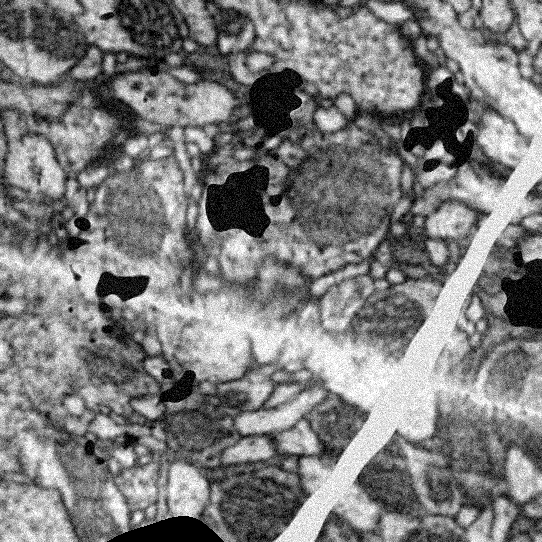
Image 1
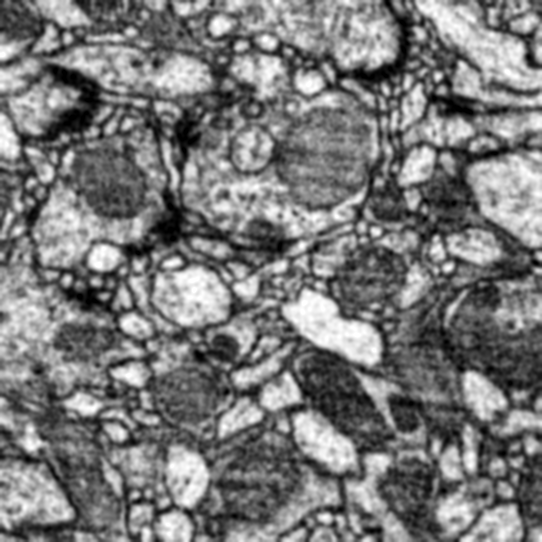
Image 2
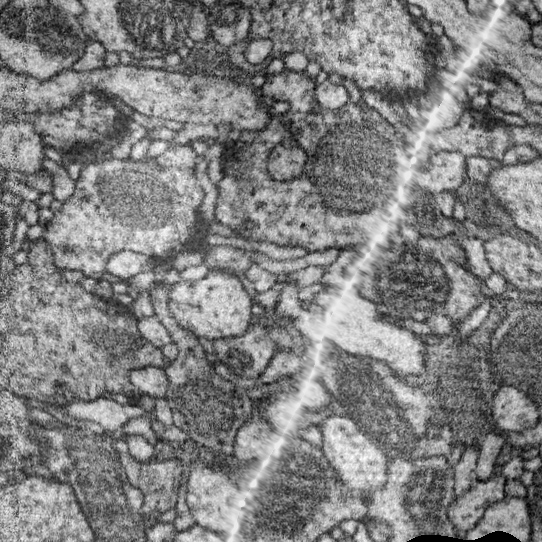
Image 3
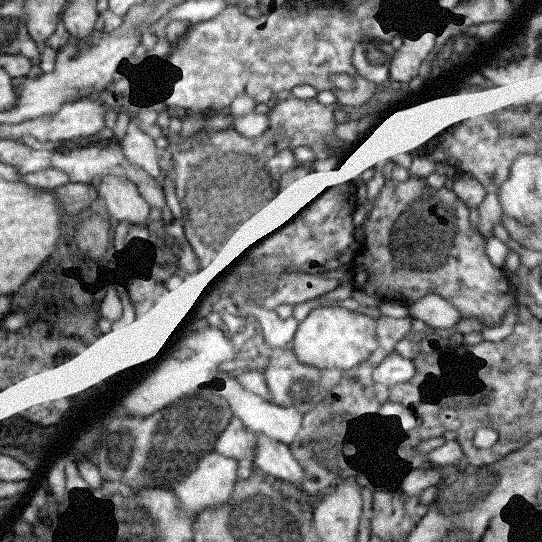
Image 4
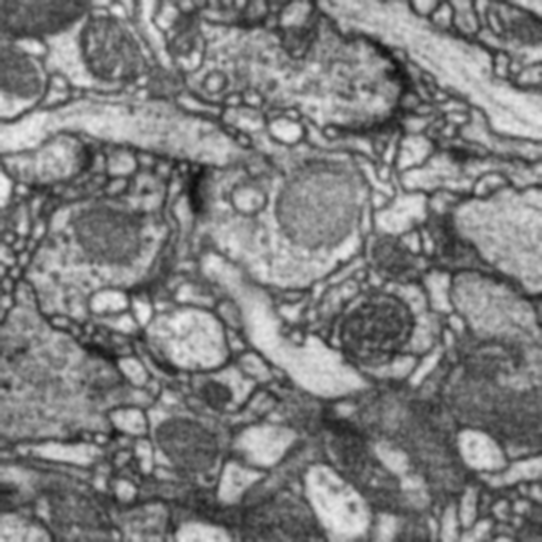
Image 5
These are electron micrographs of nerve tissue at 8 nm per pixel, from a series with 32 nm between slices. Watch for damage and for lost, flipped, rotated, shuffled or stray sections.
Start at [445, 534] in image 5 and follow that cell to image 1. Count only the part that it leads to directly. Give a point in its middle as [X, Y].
[480, 533]

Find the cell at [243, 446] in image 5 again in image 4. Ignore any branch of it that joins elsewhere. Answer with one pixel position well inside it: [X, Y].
[233, 444]

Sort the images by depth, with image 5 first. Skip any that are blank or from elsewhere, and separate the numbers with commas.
5, 3, 2, 1, 4

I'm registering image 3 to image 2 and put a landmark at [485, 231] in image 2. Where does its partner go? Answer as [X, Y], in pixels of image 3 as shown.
[527, 244]

